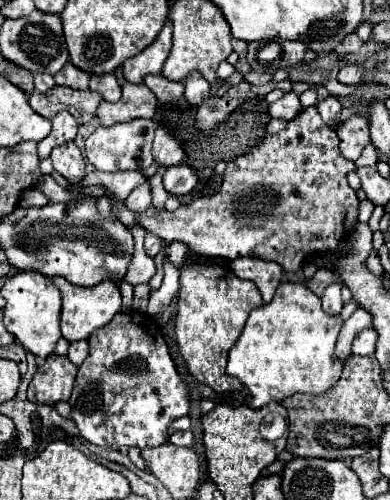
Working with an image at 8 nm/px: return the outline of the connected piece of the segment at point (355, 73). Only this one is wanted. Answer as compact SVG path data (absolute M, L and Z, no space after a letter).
M344 65L344 67L338 71L338 81L344 83L344 85L358 85L360 79L362 79L362 73L364 73L364 67Z

